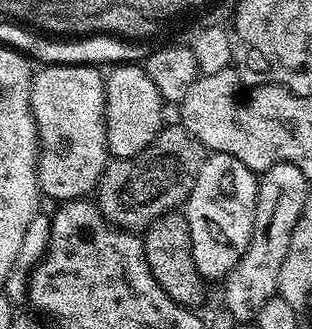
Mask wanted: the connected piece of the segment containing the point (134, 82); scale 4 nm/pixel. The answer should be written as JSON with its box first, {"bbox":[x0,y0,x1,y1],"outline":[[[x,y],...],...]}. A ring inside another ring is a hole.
{"bbox":[104,64,165,158],"outline":[[[140,64],[113,65],[104,79],[104,123],[108,152],[112,158],[133,158],[151,146],[160,134],[165,100]]]}

